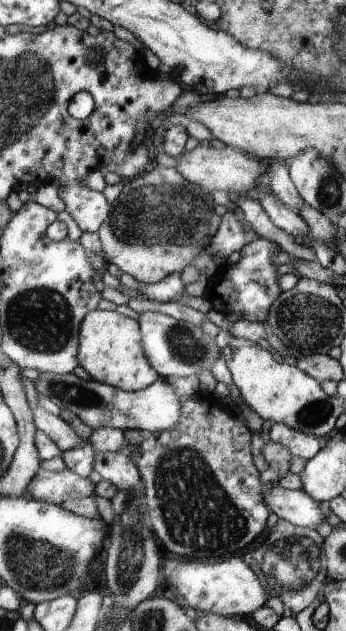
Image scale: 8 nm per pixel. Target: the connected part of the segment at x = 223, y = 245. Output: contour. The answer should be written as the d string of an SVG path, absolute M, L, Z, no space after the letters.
M228 210L222 217L222 223L211 242L207 245L204 254L209 256L228 258L234 251L240 251L246 243L254 241L258 237L252 229L250 233L244 231L244 227L236 221L232 211Z

